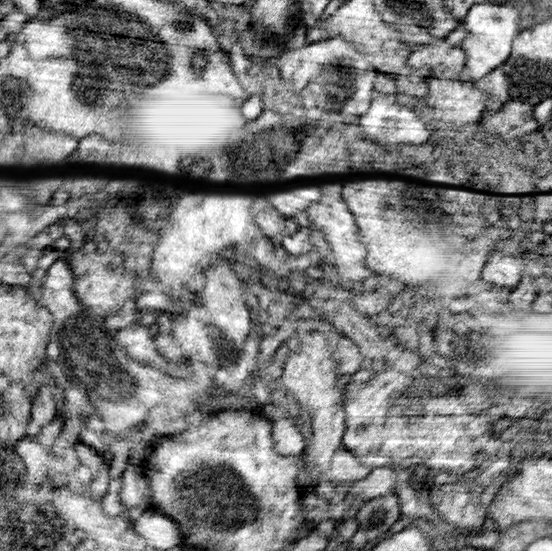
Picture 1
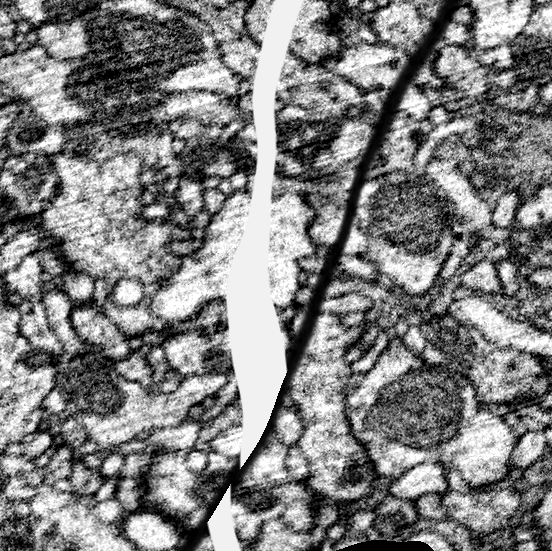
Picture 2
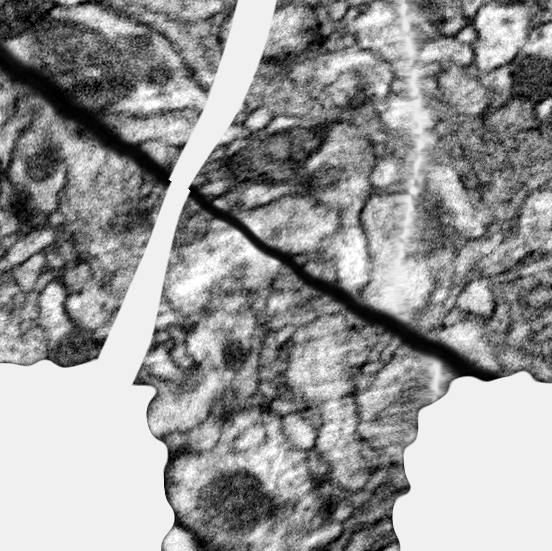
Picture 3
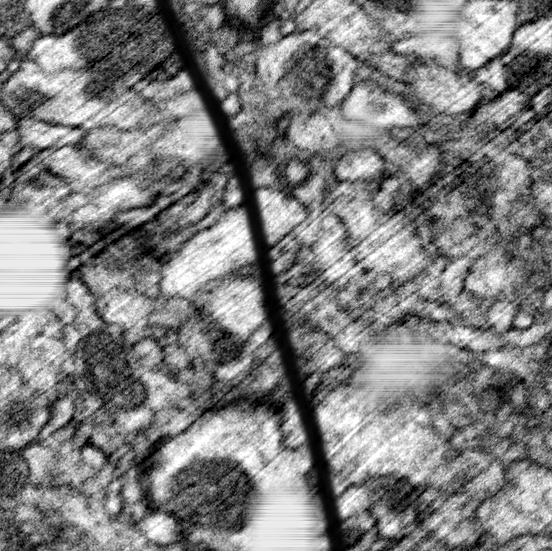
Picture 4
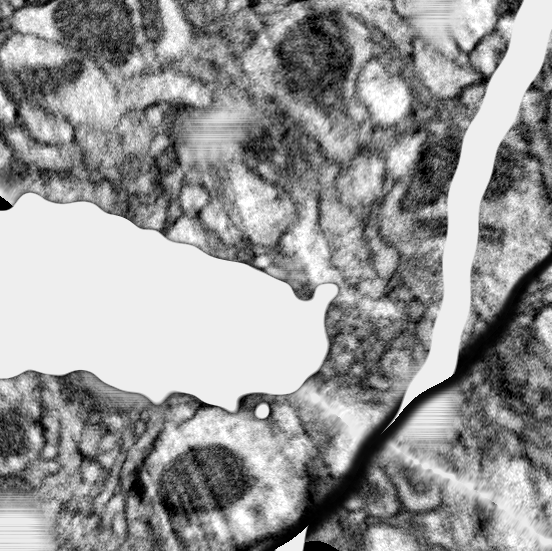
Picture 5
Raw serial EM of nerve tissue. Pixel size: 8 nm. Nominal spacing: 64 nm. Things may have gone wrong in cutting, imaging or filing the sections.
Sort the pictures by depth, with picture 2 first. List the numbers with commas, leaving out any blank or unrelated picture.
2, 3, 1, 4, 5

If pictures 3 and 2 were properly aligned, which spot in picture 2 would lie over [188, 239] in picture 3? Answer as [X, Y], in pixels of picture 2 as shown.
[173, 245]

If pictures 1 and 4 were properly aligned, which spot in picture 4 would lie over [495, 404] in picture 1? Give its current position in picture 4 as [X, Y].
[479, 420]

